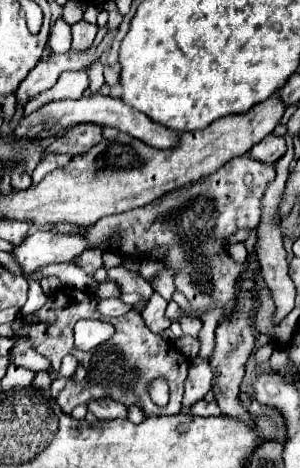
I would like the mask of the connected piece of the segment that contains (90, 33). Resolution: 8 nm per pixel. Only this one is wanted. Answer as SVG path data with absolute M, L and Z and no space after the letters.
M82 19L82 21L72 25L72 37L74 37L72 47L78 51L84 51L94 43L96 35L98 35L98 25L92 25L92 23Z

